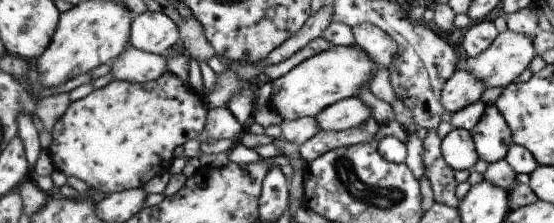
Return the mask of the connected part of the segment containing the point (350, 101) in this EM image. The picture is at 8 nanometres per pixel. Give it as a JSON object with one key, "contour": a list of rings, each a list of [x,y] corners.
{"contour":[[[351,96],[328,105],[314,118],[320,129],[341,131],[361,125],[369,115],[369,107],[357,96]]]}

